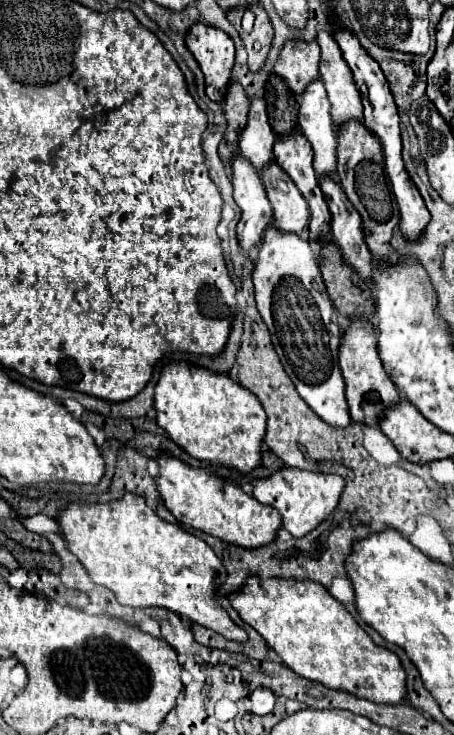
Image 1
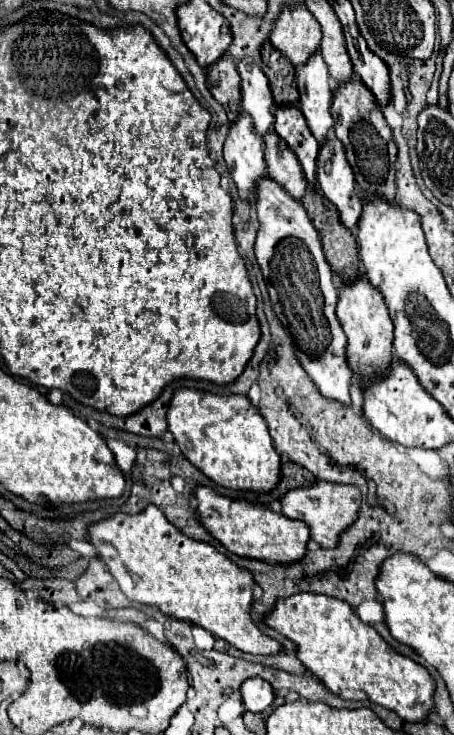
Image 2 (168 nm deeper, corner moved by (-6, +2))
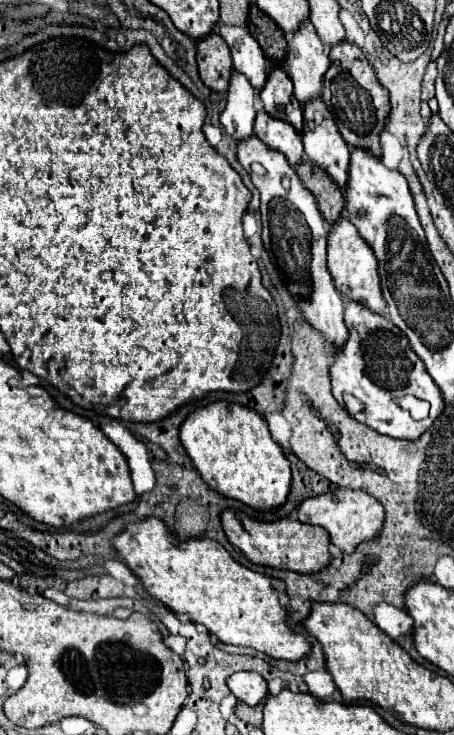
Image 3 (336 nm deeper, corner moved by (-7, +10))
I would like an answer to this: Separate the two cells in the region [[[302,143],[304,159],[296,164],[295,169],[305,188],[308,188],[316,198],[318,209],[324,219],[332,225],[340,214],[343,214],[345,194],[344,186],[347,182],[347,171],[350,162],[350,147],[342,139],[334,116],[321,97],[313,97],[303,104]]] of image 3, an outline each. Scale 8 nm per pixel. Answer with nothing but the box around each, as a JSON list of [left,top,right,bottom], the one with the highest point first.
[[301,97,350,189],[295,158,344,225]]

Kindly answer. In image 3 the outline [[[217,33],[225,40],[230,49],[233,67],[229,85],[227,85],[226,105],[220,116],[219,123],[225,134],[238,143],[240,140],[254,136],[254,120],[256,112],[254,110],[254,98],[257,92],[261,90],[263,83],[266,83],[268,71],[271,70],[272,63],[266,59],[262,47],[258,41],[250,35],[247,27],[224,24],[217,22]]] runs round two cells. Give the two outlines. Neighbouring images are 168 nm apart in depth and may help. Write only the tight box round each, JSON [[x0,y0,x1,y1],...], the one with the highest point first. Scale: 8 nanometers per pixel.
[[217,22,272,92],[219,69,257,143]]

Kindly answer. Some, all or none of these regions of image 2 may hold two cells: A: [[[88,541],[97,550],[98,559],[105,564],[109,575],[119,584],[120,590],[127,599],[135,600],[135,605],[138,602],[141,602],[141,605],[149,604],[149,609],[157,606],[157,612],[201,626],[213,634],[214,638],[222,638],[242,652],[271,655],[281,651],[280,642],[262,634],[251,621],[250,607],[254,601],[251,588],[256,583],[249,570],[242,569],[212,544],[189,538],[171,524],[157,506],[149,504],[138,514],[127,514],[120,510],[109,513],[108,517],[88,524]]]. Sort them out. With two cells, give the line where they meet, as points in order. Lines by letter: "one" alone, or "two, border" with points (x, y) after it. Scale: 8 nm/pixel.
A: one

